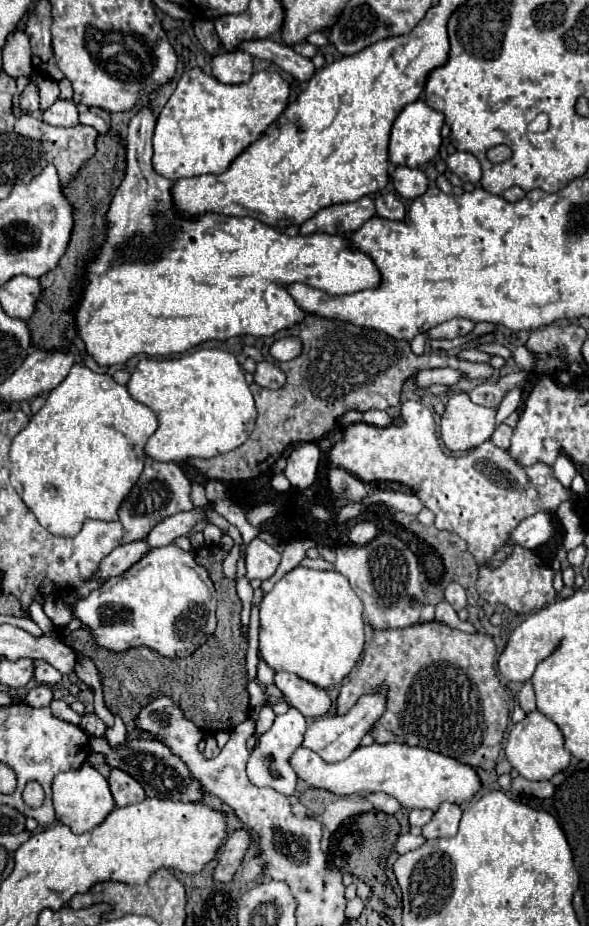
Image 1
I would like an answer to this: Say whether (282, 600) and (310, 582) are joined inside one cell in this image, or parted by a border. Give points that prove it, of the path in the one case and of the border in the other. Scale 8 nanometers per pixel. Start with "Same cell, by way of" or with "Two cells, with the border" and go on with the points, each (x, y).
Same cell, by way of (298, 594)

